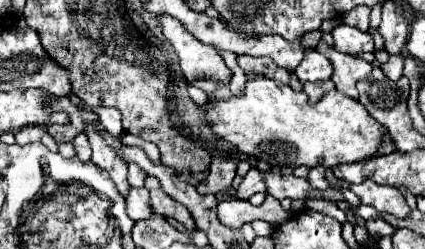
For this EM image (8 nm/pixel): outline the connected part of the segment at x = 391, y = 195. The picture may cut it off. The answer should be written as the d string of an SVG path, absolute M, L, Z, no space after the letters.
M365 178L361 184L357 186L349 186L363 204L369 204L377 210L385 210L391 212L397 218L405 218L409 214L409 206L405 202L405 198L401 196L401 192L397 192L397 188L389 188L389 186L381 186L377 182L373 182L371 178Z

